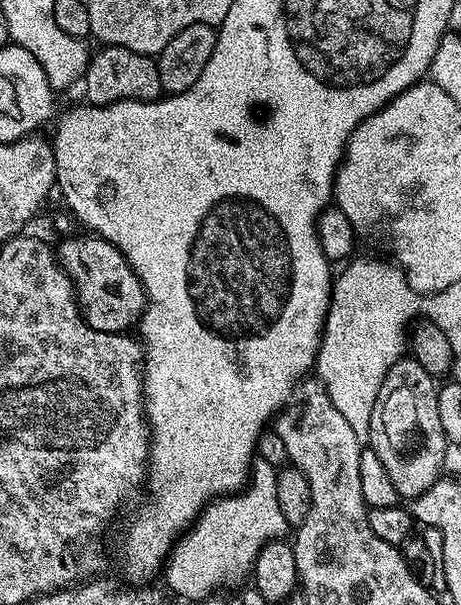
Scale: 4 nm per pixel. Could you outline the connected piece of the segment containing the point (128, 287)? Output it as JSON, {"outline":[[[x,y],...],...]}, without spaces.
{"outline":[[[94,234],[75,235],[60,239],[63,241],[59,248],[57,244],[57,259],[59,267],[65,270],[65,274],[71,279],[71,285],[75,287],[78,311],[85,322],[93,326],[93,330],[123,334],[134,329],[143,316],[143,306],[147,303],[147,291],[143,289],[139,275],[131,269],[117,245]]]}

